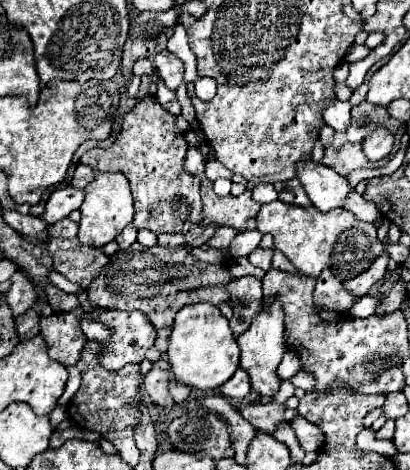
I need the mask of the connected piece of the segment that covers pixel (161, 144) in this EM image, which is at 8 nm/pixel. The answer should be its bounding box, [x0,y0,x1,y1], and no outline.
[82,97,216,247]

